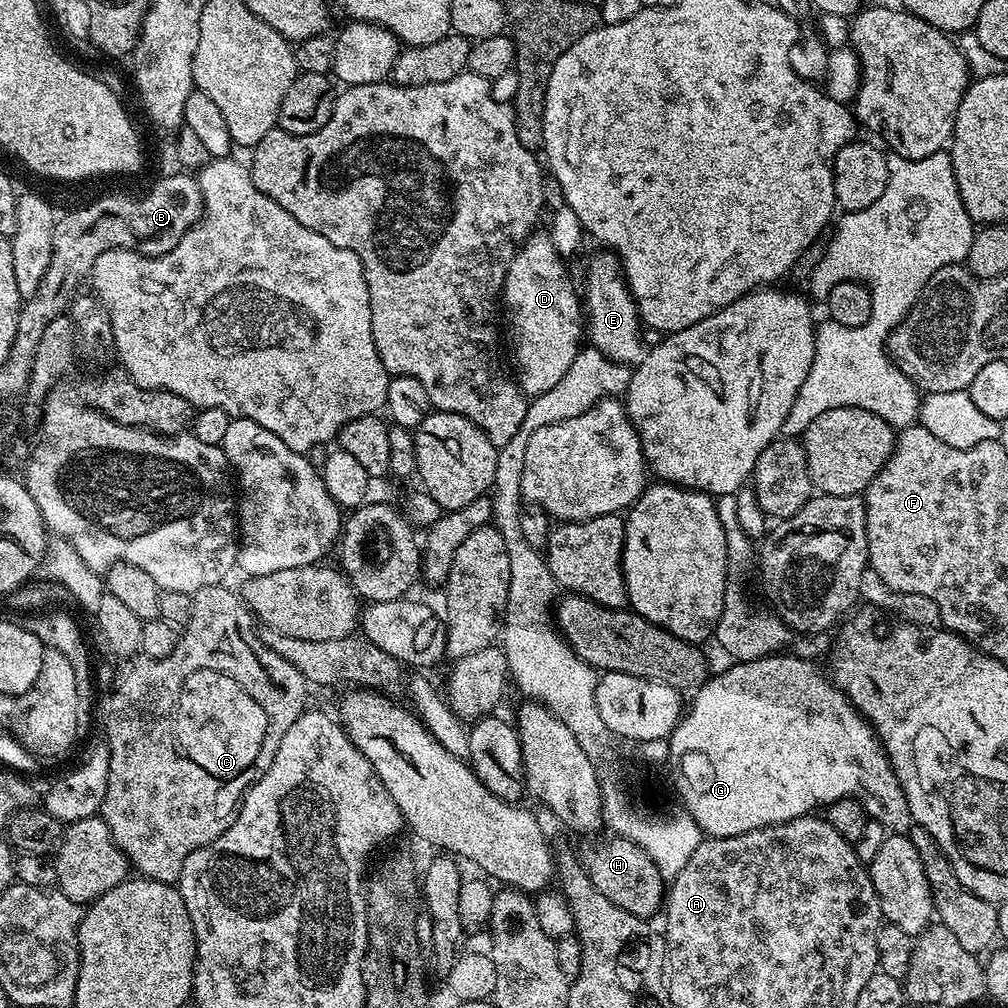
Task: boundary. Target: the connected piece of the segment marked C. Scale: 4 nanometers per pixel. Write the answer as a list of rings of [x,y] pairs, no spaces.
[[[223,583],[214,586],[202,586],[202,590],[191,593],[192,609],[188,623],[183,625],[180,632],[180,641],[166,658],[155,660],[143,654],[137,654],[125,659],[124,664],[116,672],[116,681],[112,684],[112,693],[108,696],[108,705],[104,708],[104,736],[108,745],[108,757],[110,758],[110,774],[106,782],[106,798],[102,802],[99,815],[103,816],[106,826],[110,826],[110,834],[116,845],[124,852],[124,857],[133,869],[136,868],[141,877],[149,880],[157,880],[163,884],[172,884],[179,881],[180,871],[184,865],[184,859],[194,850],[204,848],[214,838],[218,838],[227,830],[234,821],[236,813],[240,810],[240,802],[243,800],[249,788],[258,783],[262,774],[270,770],[274,762],[274,754],[278,754],[278,742],[282,742],[282,734],[294,726],[296,719],[306,710],[304,695],[310,690],[304,676],[294,666],[274,654],[273,650],[263,645],[259,637],[254,617],[244,604],[239,595],[236,596],[230,589],[224,588]]]

